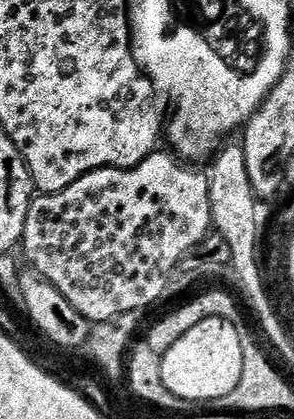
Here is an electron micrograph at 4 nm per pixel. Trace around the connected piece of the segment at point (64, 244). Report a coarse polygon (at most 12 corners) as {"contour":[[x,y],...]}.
{"contour":[[154,151],[29,206],[30,268],[90,324],[145,311],[211,234]]}

